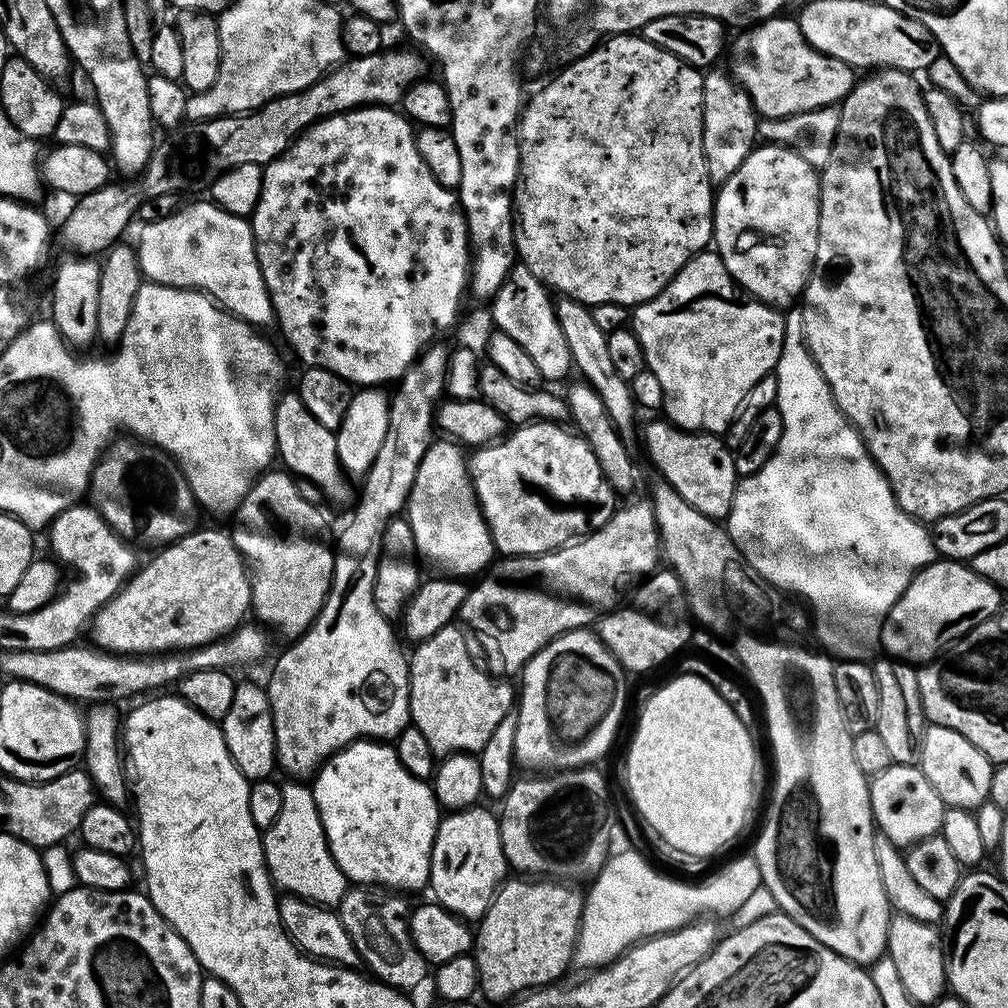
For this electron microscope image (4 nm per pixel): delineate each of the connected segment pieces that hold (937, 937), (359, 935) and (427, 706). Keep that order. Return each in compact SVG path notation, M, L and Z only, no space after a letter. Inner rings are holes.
M893 915L888 927L887 959L892 959L892 968L904 987L904 992L916 1004L931 1004L945 995L948 975L944 969L946 948L942 936L933 925L918 922L909 916Z
M352 886L339 902L338 915L363 967L368 967L376 980L408 994L427 976L429 979L430 965L412 941L412 931L408 929L410 904L403 899L407 900L399 891L383 886Z
M455 623L438 634L419 641L410 652L408 685L410 686L410 724L422 730L433 757L453 754L478 754L490 742L494 726L514 708L514 688L507 679L497 678L472 657L464 641L466 632Z

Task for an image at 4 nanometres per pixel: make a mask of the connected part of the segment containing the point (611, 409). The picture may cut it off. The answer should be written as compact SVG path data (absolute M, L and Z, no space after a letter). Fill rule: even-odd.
M561 297L556 303L556 317L562 332L566 335L566 342L570 348L575 369L581 370L581 376L602 398L607 414L617 432L628 438L634 428L634 410L636 403L632 397L629 383L621 378L611 363L610 352L606 347L607 333L600 331L594 323L591 309L587 305L578 303L568 297Z

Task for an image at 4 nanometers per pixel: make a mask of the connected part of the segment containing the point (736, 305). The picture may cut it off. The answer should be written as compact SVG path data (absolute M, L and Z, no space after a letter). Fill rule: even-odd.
M700 262L682 266L680 273L654 299L635 305L630 312L630 327L644 351L645 365L662 386L663 415L685 432L723 434L735 420L746 390L758 378L775 373L782 354L785 313L741 291L724 264L696 263Z

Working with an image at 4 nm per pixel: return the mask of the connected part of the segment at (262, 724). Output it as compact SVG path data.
M237 683L234 702L230 702L230 710L226 710L222 727L226 738L226 750L230 750L230 758L249 782L273 775L272 768L277 767L274 718L268 693L261 685L259 688L256 684Z

